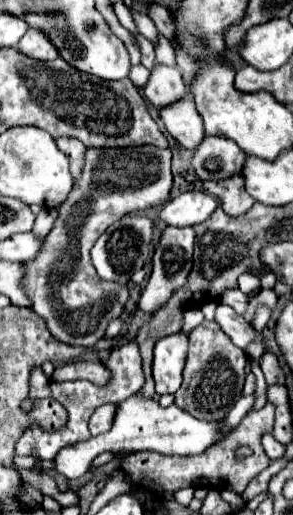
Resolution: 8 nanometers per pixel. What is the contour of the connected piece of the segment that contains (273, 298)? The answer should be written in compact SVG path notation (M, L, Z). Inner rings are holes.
M263 288L249 304L247 304L247 310L245 310L245 320L251 320L251 316L253 316L253 312L255 312L255 308L259 306L259 304L267 304L269 308L273 308L275 304L277 304L277 294L273 292L273 290L267 290L267 288Z

